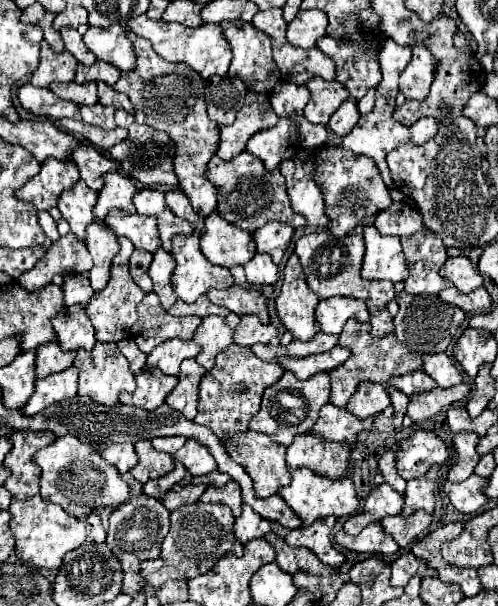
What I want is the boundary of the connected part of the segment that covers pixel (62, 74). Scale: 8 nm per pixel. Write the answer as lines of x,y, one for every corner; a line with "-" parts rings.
46,42
40,44
40,64
32,74
32,84
46,88
52,82
72,82
76,74
76,58
70,52
52,52

